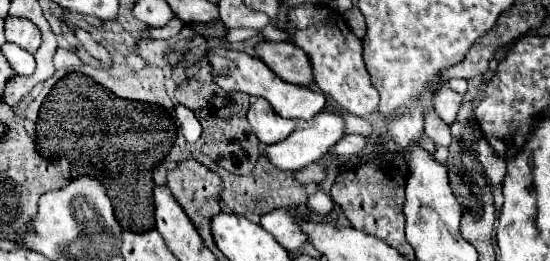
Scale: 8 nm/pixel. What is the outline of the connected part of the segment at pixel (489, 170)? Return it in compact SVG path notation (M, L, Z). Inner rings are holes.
M482 138L482 140L476 142L474 154L480 158L480 162L484 166L484 172L488 176L488 180L490 180L490 186L502 188L502 182L504 182L504 176L506 176L506 162L496 156L496 152L486 142L486 138Z

